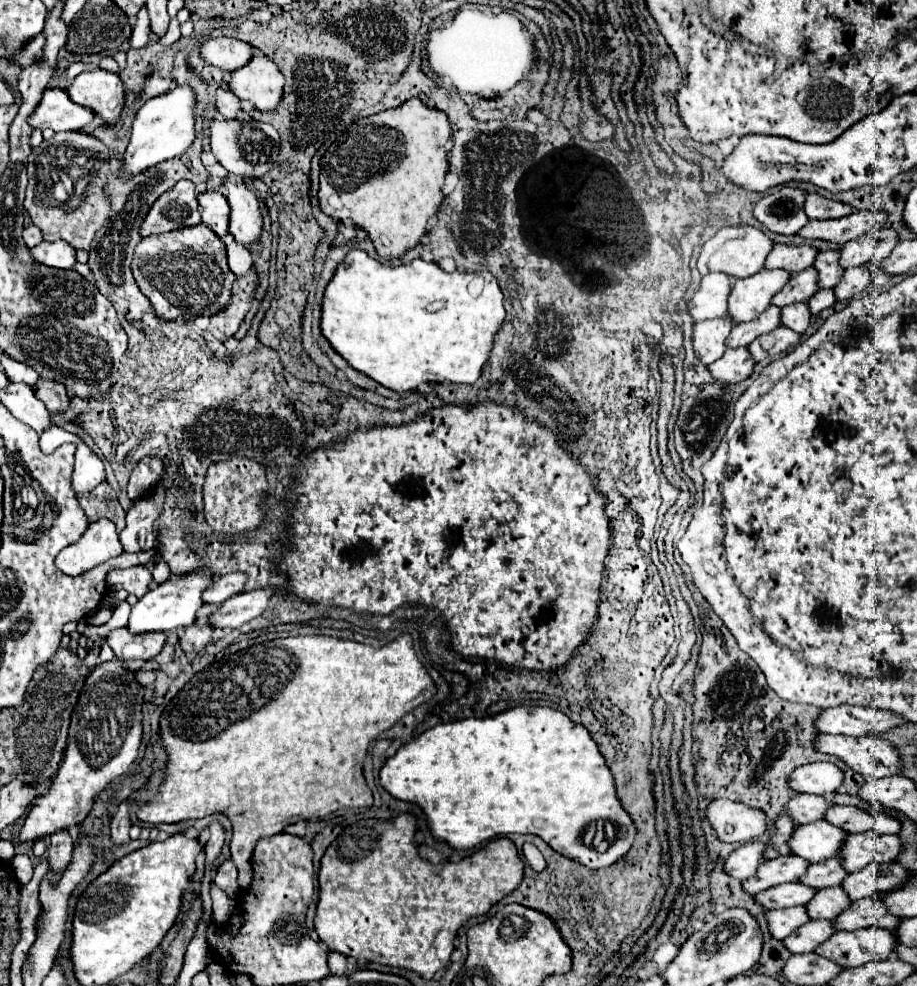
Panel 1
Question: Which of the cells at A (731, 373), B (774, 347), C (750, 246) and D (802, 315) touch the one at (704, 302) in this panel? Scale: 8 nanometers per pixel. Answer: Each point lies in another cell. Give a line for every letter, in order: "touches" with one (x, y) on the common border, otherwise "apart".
A: apart
B: apart
C: touches (720, 272)
D: apart

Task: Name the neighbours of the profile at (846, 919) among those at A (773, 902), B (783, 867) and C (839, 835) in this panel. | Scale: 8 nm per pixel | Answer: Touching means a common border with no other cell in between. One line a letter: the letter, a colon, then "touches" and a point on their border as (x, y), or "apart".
A: apart
B: apart
C: apart

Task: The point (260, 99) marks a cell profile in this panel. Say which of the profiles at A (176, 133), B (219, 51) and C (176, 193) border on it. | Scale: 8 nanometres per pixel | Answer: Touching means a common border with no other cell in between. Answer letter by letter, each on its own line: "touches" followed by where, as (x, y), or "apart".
A: apart
B: touches (245, 64)
C: apart

